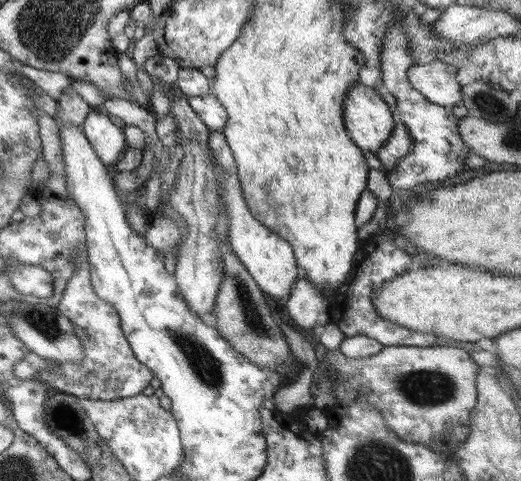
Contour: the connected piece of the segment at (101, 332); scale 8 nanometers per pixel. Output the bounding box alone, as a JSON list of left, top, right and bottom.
[32,249,155,401]

